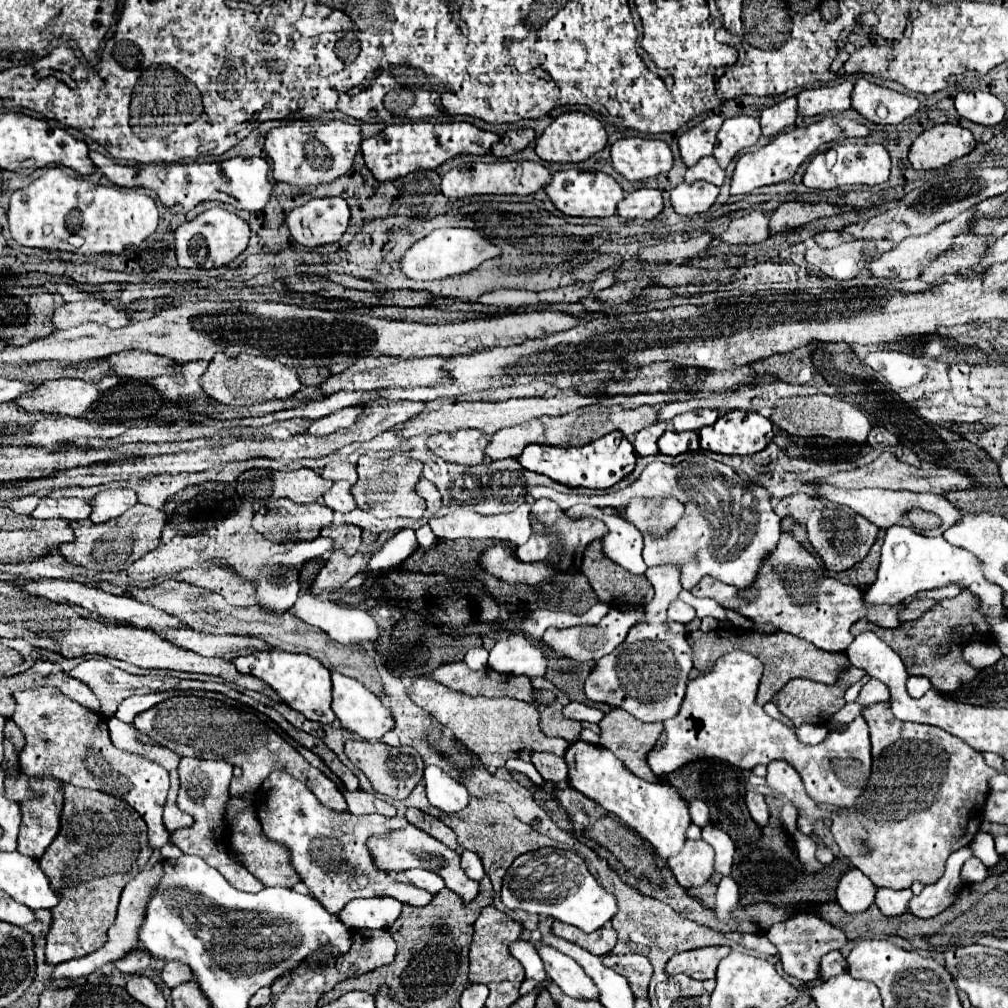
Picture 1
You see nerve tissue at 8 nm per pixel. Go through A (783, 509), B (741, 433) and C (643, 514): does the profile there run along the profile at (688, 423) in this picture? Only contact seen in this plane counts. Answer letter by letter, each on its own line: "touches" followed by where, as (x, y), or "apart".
A: apart
B: touches (709, 424)
C: apart

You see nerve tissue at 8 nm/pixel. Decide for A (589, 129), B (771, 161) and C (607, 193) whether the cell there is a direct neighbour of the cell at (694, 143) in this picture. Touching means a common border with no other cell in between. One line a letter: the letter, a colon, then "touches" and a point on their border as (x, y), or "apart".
A: apart
B: apart
C: apart

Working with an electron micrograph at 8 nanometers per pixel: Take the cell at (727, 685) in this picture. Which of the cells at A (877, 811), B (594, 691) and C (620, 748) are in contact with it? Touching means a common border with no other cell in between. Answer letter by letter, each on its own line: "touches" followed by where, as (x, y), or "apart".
A: touches (870, 767)
B: touches (681, 703)
C: touches (648, 762)

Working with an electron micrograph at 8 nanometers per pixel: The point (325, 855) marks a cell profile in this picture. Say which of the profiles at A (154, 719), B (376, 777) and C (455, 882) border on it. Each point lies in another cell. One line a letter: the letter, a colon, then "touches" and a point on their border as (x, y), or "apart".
A: touches (306, 786)
B: apart
C: touches (370, 853)

